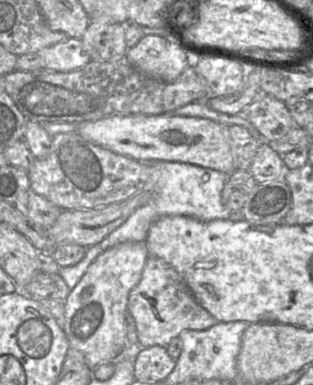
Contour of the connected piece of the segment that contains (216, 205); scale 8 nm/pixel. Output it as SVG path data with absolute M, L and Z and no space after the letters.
M141 161L151 166L151 177L145 184L145 190L151 194L151 200L137 208L129 218L99 243L87 248L84 258L73 266L60 267L59 275L72 290L81 280L90 264L105 250L125 242L144 242L149 228L164 216L187 216L201 221L229 219L232 211L222 202L222 190L228 175L224 172L202 166L177 161Z

